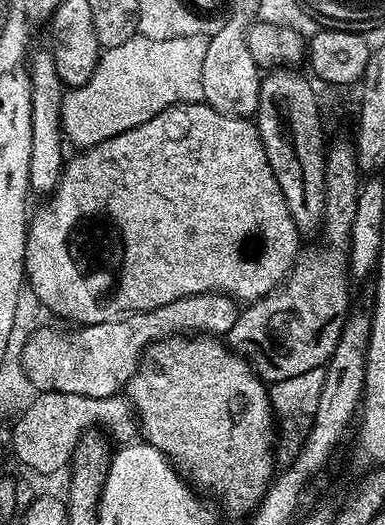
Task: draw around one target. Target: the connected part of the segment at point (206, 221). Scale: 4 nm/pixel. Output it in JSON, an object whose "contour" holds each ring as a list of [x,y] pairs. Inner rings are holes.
{"contour":[[[198,102],[198,103],[195,103],[195,104],[176,104],[176,105],[175,105],[175,106],[171,106],[171,107],[170,107],[170,108],[168,108],[168,109],[167,109],[167,110],[163,110],[163,111],[162,111],[162,112],[160,112],[160,113],[159,113],[159,114],[155,114],[155,118],[151,118],[151,119],[150,119],[150,120],[148,120],[148,121],[147,121],[147,122],[143,122],[143,123],[142,123],[142,124],[140,124],[140,125],[139,125],[139,126],[135,126],[135,127],[134,127],[134,128],[132,128],[132,129],[131,129],[131,130],[127,130],[127,131],[126,131],[126,132],[124,132],[124,133],[123,133],[123,134],[115,134],[115,138],[107,138],[107,139],[106,139],[106,140],[104,140],[104,141],[103,141],[103,142],[99,142],[99,143],[98,143],[98,144],[97,144],[97,145],[95,145],[95,147],[93,147],[93,148],[87,148],[87,149],[84,149],[84,150],[81,150],[81,151],[78,151],[78,152],[77,152],[77,153],[76,153],[76,155],[77,155],[77,157],[75,157],[75,158],[74,158],[74,160],[73,160],[73,157],[72,157],[72,159],[70,159],[70,160],[69,160],[69,161],[68,161],[68,163],[66,163],[66,165],[65,165],[65,167],[64,167],[64,168],[62,168],[62,169],[61,169],[61,180],[60,180],[60,181],[59,181],[59,183],[57,183],[57,186],[56,186],[56,188],[54,188],[54,189],[53,189],[53,191],[52,191],[52,193],[51,193],[51,195],[50,195],[50,196],[49,196],[49,197],[48,197],[48,199],[46,199],[46,200],[49,200],[49,199],[50,199],[50,200],[49,200],[49,201],[47,201],[47,202],[46,202],[46,204],[45,204],[45,205],[43,205],[43,206],[42,206],[42,208],[41,208],[41,209],[39,209],[39,210],[38,210],[38,212],[37,212],[37,213],[35,213],[35,212],[36,212],[36,211],[34,211],[34,212],[33,212],[33,213],[32,213],[32,216],[31,216],[31,219],[30,219],[30,220],[29,220],[29,221],[28,221],[28,224],[27,224],[27,231],[26,231],[26,233],[25,233],[25,278],[26,278],[26,281],[27,281],[27,284],[28,284],[28,285],[29,285],[29,287],[30,287],[30,288],[31,288],[31,289],[33,289],[33,290],[34,290],[34,292],[35,292],[35,294],[37,294],[37,295],[38,295],[38,298],[39,298],[39,301],[40,301],[40,302],[41,302],[41,303],[42,303],[42,305],[43,305],[43,307],[45,307],[45,308],[46,308],[46,310],[48,310],[48,311],[49,311],[49,312],[50,312],[50,313],[52,313],[52,315],[53,315],[53,312],[54,312],[54,314],[55,314],[55,315],[57,315],[57,316],[62,316],[62,318],[63,318],[63,319],[65,319],[65,320],[74,320],[74,322],[75,322],[75,323],[74,323],[74,325],[77,325],[77,326],[88,326],[88,325],[90,325],[90,324],[102,324],[102,323],[103,323],[103,322],[107,322],[107,321],[108,321],[108,320],[116,320],[116,319],[118,319],[118,318],[120,318],[120,317],[122,317],[122,316],[124,316],[124,315],[126,315],[126,314],[132,314],[132,313],[135,313],[135,312],[150,312],[150,311],[151,311],[151,310],[155,310],[155,309],[156,309],[156,308],[162,308],[162,307],[163,307],[163,306],[167,306],[167,305],[168,305],[168,304],[170,304],[170,303],[171,303],[171,302],[175,302],[175,301],[176,301],[176,300],[178,300],[178,299],[179,299],[179,298],[187,298],[187,297],[188,297],[188,296],[194,296],[194,295],[195,295],[195,294],[203,294],[203,293],[204,293],[204,292],[224,292],[224,293],[225,293],[225,295],[227,295],[227,296],[232,296],[232,297],[234,297],[234,298],[236,298],[236,299],[237,299],[237,300],[238,300],[238,301],[241,301],[241,302],[252,302],[252,301],[254,301],[254,300],[259,300],[259,299],[261,299],[261,297],[263,297],[263,296],[265,296],[265,295],[267,295],[267,293],[268,293],[268,292],[272,292],[272,291],[273,291],[273,289],[274,289],[274,288],[276,288],[276,287],[277,287],[277,285],[278,285],[278,284],[280,284],[280,283],[281,283],[281,281],[282,281],[282,280],[284,280],[284,279],[285,279],[285,277],[286,277],[286,276],[288,276],[288,275],[289,275],[289,272],[290,272],[290,270],[291,270],[291,269],[292,269],[292,268],[293,268],[293,265],[294,265],[294,264],[296,264],[296,263],[297,263],[297,257],[298,257],[298,255],[299,255],[299,253],[300,253],[300,252],[301,252],[301,251],[302,251],[302,248],[303,248],[303,243],[302,243],[302,244],[301,244],[301,240],[303,240],[303,236],[302,236],[302,233],[300,233],[300,232],[298,232],[298,230],[297,230],[297,227],[296,227],[296,226],[295,226],[295,218],[291,218],[291,210],[287,210],[287,202],[286,202],[286,201],[285,201],[285,199],[284,199],[284,198],[283,198],[283,190],[282,190],[282,189],[281,189],[281,187],[280,187],[280,186],[279,186],[279,182],[278,182],[278,181],[277,181],[277,179],[276,179],[276,178],[275,178],[275,174],[274,174],[274,173],[273,173],[273,170],[272,170],[272,168],[271,168],[271,162],[270,162],[270,161],[269,161],[269,159],[268,159],[268,158],[267,158],[267,150],[266,150],[266,149],[265,149],[265,146],[264,146],[264,144],[263,144],[263,142],[262,142],[262,141],[261,141],[261,135],[260,135],[260,134],[258,134],[258,133],[257,133],[257,125],[256,125],[256,123],[254,123],[254,121],[253,121],[253,120],[252,120],[252,119],[249,119],[249,118],[246,118],[246,117],[244,117],[244,116],[228,116],[228,114],[226,114],[226,113],[220,113],[220,112],[219,112],[219,110],[215,110],[215,109],[213,109],[213,108],[212,108],[212,107],[211,107],[211,105],[209,105],[209,104],[206,104],[206,103],[204,103],[204,102]],[[96,256],[97,256],[97,260],[98,260],[98,262],[99,262],[99,263],[101,263],[101,264],[106,264],[106,268],[96,268],[96,266],[95,266],[95,265],[93,265],[93,259],[95,259],[95,258],[96,258]]]}

